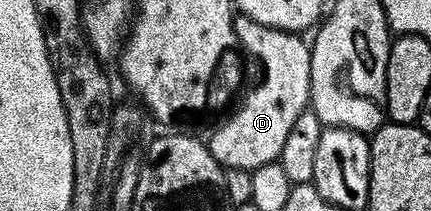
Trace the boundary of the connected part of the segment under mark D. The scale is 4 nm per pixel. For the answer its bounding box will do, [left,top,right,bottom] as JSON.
[207,16,310,171]

